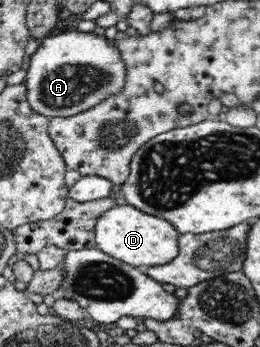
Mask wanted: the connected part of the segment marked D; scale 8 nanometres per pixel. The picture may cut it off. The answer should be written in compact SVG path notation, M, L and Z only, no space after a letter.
M130 204L104 212L95 227L97 249L134 267L151 267L169 263L178 256L181 233L169 221L151 216Z

